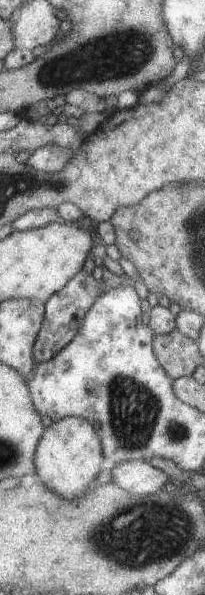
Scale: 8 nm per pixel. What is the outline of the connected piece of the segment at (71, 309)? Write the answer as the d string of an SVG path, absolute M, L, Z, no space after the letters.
M90 261L86 266L79 268L77 273L74 273L73 277L70 277L69 281L61 289L53 293L43 304L44 315L32 347L32 356L36 362L47 361L73 339L87 310L97 297L102 294L101 284L103 285L103 279L96 281L91 276L91 265L92 262Z

